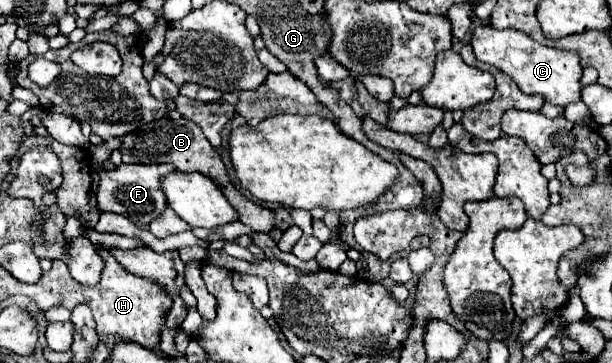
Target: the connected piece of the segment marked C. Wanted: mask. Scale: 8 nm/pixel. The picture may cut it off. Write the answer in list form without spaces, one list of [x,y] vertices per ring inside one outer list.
[[[480,24],[472,32],[472,48],[480,62],[492,64],[504,74],[508,74],[524,94],[542,94],[546,102],[556,106],[568,106],[580,100],[580,56],[542,46],[534,42],[528,34],[520,30],[496,30],[490,24]]]

